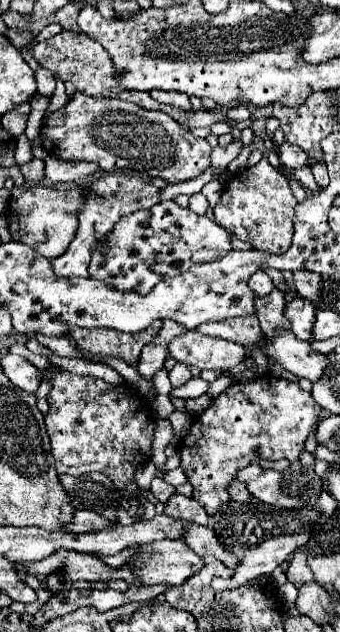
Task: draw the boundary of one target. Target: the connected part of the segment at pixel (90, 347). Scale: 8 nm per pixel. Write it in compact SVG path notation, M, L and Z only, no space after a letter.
M161 321L151 323L151 327L147 327L141 333L119 333L105 327L95 327L95 329L73 327L71 337L75 341L75 347L83 351L123 357L129 365L137 365L141 349L155 339L159 329L161 329Z

